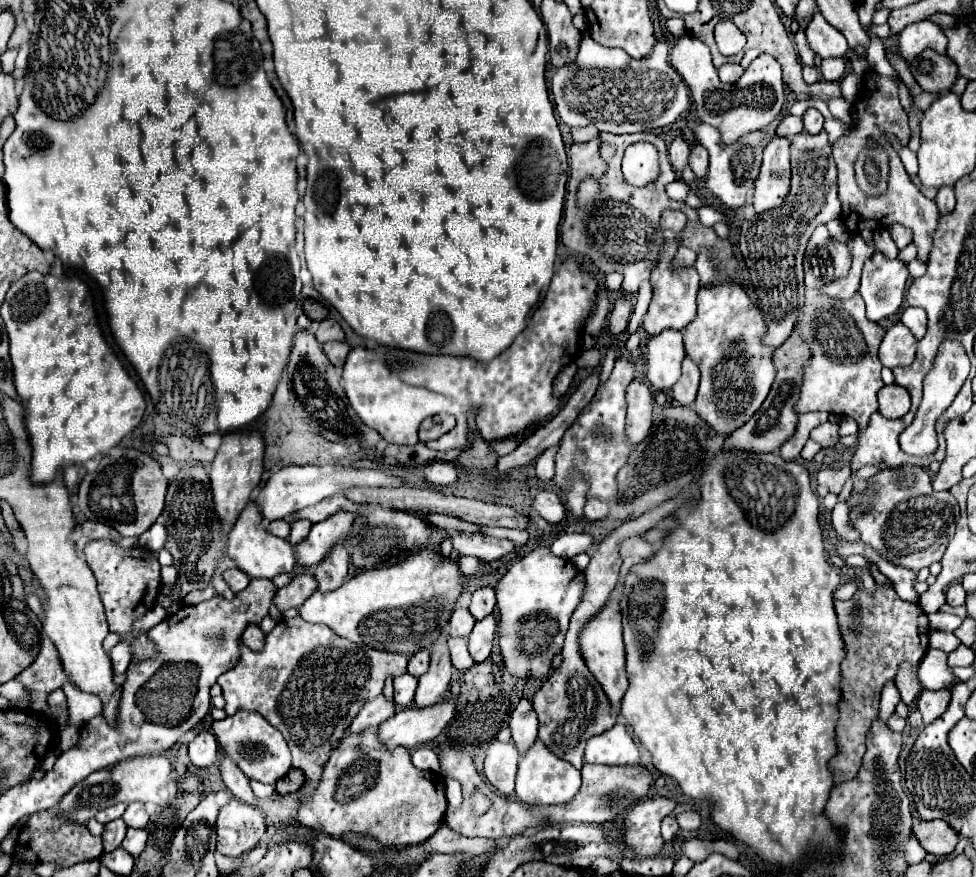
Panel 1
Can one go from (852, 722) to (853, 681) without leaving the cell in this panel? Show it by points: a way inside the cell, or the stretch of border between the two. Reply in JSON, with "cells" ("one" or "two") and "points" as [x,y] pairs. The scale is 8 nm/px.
{"cells":"one","points":[[852,703]]}

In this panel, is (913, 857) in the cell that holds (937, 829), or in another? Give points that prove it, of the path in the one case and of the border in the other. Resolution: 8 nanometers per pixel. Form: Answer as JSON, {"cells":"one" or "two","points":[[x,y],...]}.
{"cells":"two","points":[[913,835],[915,835],[915,837],[920,841],[922,848],[924,848],[924,850],[926,850],[926,852],[929,853]]}

